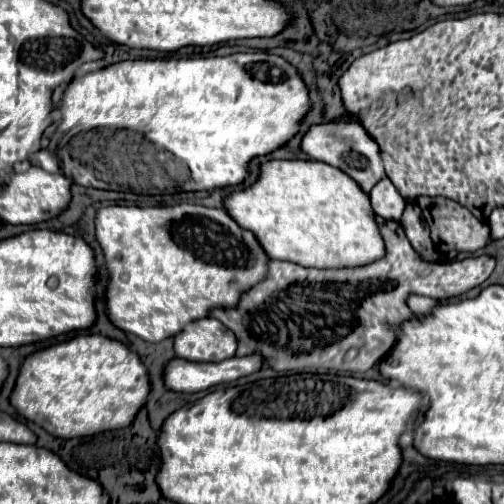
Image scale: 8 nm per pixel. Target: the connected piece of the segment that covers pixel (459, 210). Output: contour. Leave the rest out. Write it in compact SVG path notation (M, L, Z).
M442 197L442 203L434 203L426 215L432 241L442 253L474 253L490 241L490 227L452 199Z

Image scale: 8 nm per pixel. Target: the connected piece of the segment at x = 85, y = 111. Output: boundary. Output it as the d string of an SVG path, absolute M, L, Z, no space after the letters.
M236 53L228 57L196 57L196 59L148 59L148 61L120 61L106 69L88 73L84 77L76 77L64 89L62 101L62 123L56 127L54 137L50 137L50 149L58 155L60 169L74 183L94 189L110 189L110 191L130 191L138 195L158 195L172 193L172 187L178 191L210 191L220 187L234 187L244 183L248 175L248 163L256 155L268 155L278 147L286 145L300 129L302 119L312 109L310 91L298 69L288 63L284 57L272 53Z

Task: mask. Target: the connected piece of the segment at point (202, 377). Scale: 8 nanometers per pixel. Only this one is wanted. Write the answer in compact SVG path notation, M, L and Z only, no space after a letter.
M232 357L220 363L192 363L186 359L172 359L166 365L164 381L166 387L172 391L182 393L198 393L206 391L214 385L232 383L240 377L248 377L260 371L262 357Z

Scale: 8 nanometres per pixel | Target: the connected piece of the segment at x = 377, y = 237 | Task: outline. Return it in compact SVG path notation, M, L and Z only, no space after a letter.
M266 161L262 165L260 179L252 187L234 191L230 197L226 197L224 207L228 209L232 219L238 221L238 225L254 231L272 259L298 263L302 267L344 269L368 265L368 261L378 261L378 257L386 255L386 247L368 193L362 193L362 187L354 179L350 179L350 175L322 161Z

